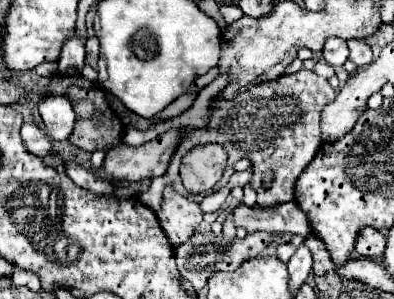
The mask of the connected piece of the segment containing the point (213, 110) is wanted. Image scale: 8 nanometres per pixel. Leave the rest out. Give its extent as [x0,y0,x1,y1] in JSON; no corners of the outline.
[139,68,335,212]

